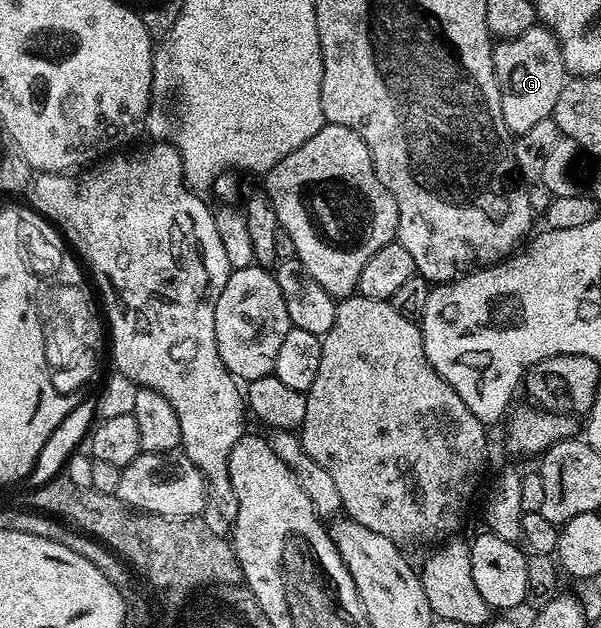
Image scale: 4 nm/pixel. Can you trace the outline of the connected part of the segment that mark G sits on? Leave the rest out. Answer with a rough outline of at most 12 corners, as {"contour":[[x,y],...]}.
{"contour":[[548,26],[493,47],[503,120],[553,117],[567,71]]}

